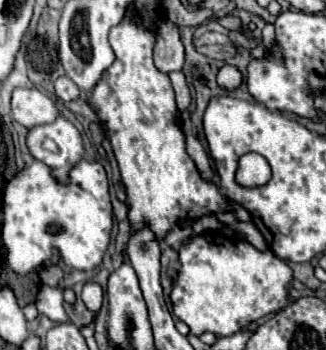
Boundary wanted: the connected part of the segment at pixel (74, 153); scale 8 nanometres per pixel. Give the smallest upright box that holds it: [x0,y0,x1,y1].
[26,117,84,183]

